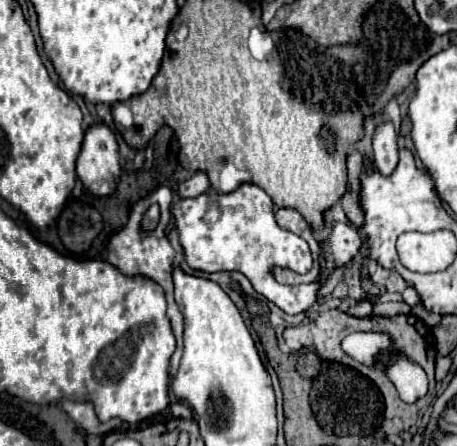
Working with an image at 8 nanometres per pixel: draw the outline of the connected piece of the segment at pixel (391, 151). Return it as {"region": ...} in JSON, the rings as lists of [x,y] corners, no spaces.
{"region":[[[383,121],[375,127],[373,133],[373,155],[375,155],[375,167],[383,173],[389,175],[395,165],[397,165],[397,133],[393,129],[391,121]]]}

